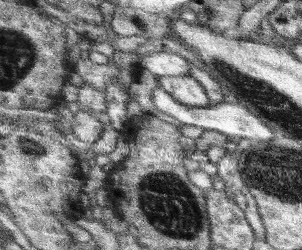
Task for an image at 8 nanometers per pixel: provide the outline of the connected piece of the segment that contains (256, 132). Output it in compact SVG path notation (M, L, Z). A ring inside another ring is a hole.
M156 86L151 91L151 101L153 101L153 107L156 107L159 111L163 111L163 113L171 115L171 117L174 117L177 121L181 121L181 123L195 125L204 130L219 131L219 133L224 133L231 138L249 139L253 142L266 142L279 138L268 125L265 125L258 117L255 117L249 109L237 101L225 101L207 107L191 107L179 103L170 93L167 93L159 86Z

